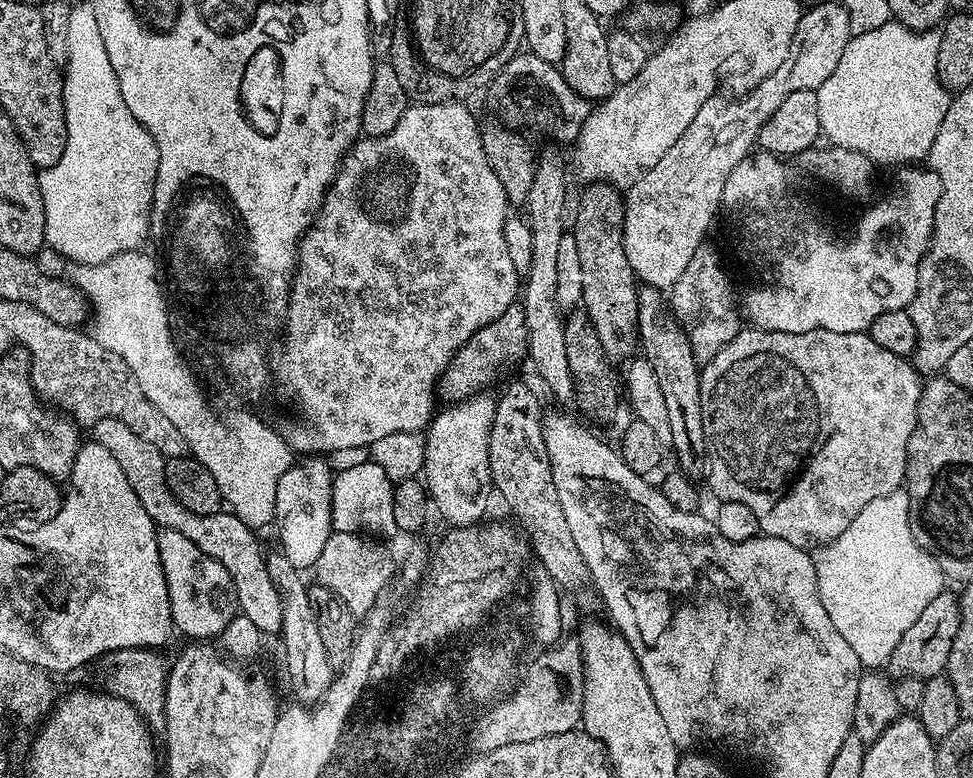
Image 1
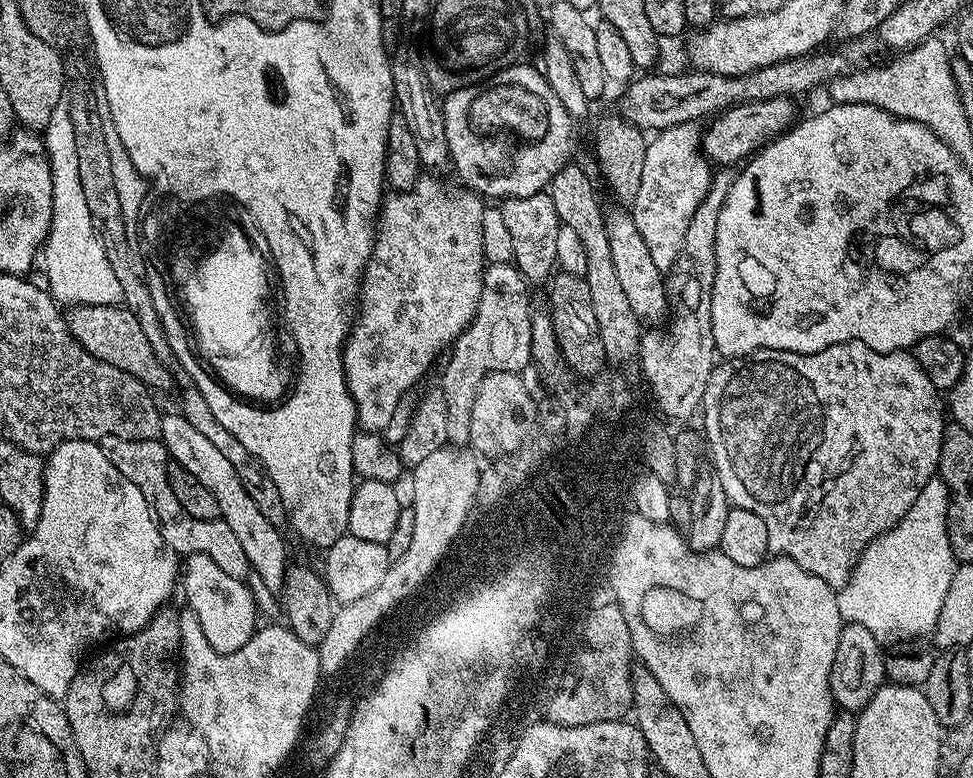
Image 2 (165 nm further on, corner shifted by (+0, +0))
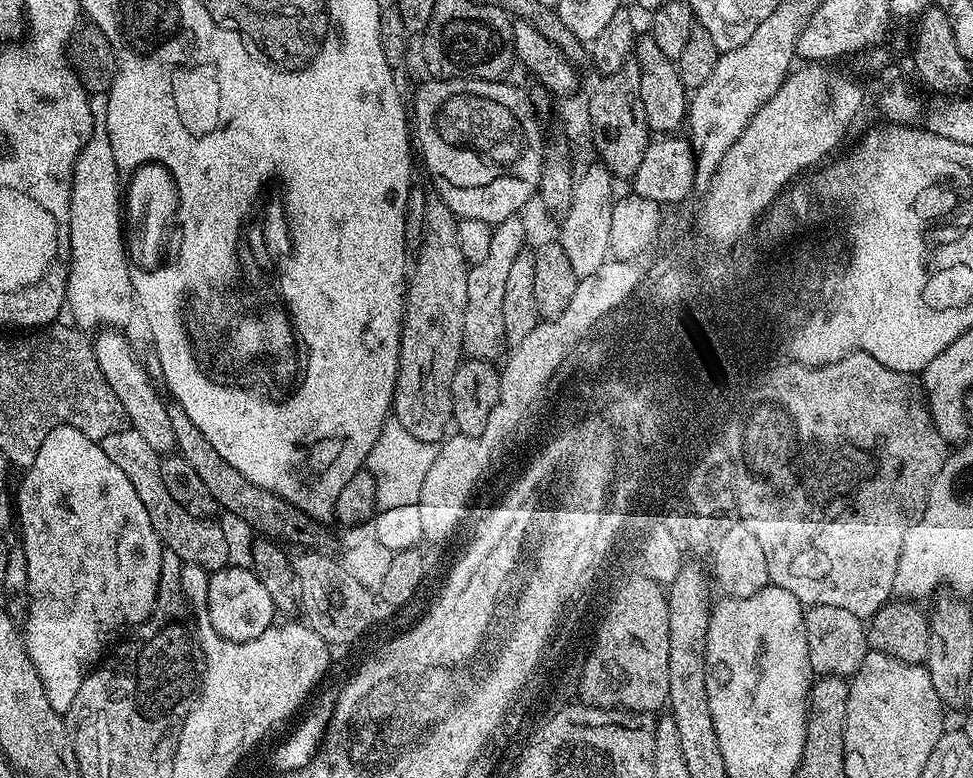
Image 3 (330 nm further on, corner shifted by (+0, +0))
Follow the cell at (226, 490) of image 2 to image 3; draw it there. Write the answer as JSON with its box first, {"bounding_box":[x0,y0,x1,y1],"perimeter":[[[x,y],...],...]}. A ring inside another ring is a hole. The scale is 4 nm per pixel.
{"bounding_box":[92,330,176,453],"perimeter":[[[114,330],[112,342],[96,344],[98,350],[92,350],[92,352],[96,356],[98,370],[102,370],[106,382],[110,382],[110,390],[118,394],[118,402],[122,402],[122,410],[126,410],[126,418],[130,427],[138,434],[142,434],[142,439],[156,452],[171,453],[175,449],[176,439],[174,438],[174,426],[170,426],[168,404],[156,393],[156,388],[152,385],[147,370],[140,365],[139,358],[128,349],[129,344],[130,340],[127,335],[123,338],[116,338],[116,330]]]}

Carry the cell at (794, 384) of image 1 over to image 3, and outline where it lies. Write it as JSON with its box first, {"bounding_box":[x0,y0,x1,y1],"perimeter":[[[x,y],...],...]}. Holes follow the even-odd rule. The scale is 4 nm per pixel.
{"bounding_box":[728,352,946,621],"perimeter":[[[864,352],[850,353],[846,358],[842,358],[833,364],[827,364],[821,368],[808,368],[801,364],[798,368],[788,368],[785,371],[778,371],[767,380],[767,383],[756,392],[755,397],[751,399],[750,406],[731,425],[731,431],[728,432],[729,448],[732,448],[734,470],[735,470],[735,488],[733,490],[733,498],[735,500],[734,512],[738,517],[739,523],[746,530],[750,530],[750,534],[754,534],[754,538],[758,541],[758,546],[762,546],[762,554],[766,554],[766,570],[768,571],[768,579],[773,585],[782,590],[790,590],[790,594],[794,594],[794,598],[798,598],[801,604],[811,606],[838,606],[841,610],[850,610],[850,614],[854,614],[858,619],[867,621],[875,612],[877,612],[883,604],[888,603],[894,596],[894,574],[898,574],[898,558],[902,554],[902,542],[906,538],[906,534],[910,530],[910,526],[924,513],[924,507],[928,501],[930,494],[930,486],[934,482],[934,478],[938,474],[938,470],[942,470],[946,459],[946,443],[941,434],[932,424],[931,412],[928,409],[928,401],[925,399],[924,386],[913,373],[899,372],[892,370],[888,366],[884,366],[878,359],[871,357],[870,354]]]}

